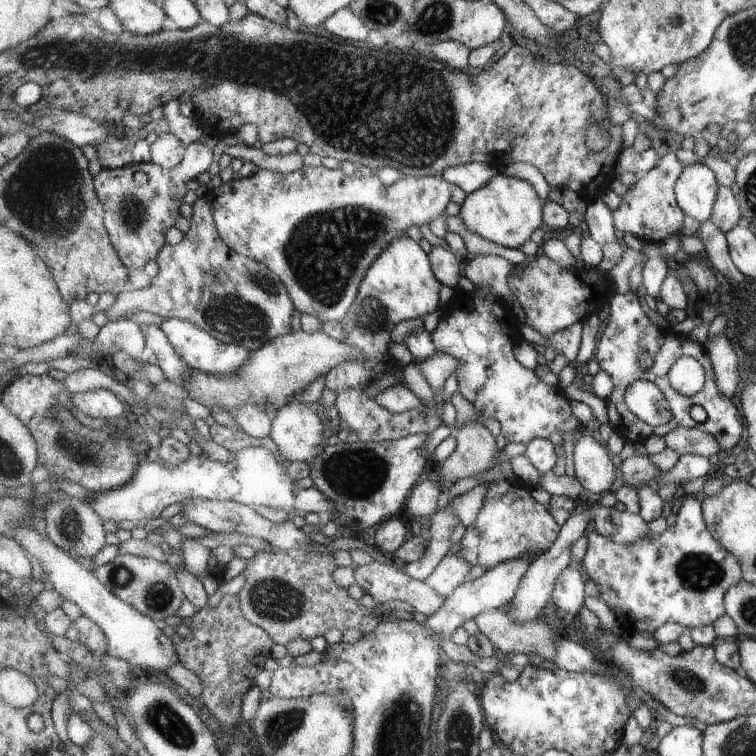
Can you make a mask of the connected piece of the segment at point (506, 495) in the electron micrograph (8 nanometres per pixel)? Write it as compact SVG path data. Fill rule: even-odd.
M518 478L503 479L489 485L474 523L465 530L457 554L473 567L485 566L491 570L515 558L543 554L559 538L561 529L562 526L555 522L549 509L531 496L530 484Z

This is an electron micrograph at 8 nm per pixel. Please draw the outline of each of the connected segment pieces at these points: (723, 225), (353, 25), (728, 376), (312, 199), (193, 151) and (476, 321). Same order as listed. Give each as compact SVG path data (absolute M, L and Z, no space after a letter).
M720 186L711 220L727 234L741 222L742 218L742 208L735 187Z
M350 6L342 8L328 18L323 26L327 32L341 40L350 40L358 45L364 44L369 36L369 28L363 24L363 19L357 16Z
M709 333L704 347L712 358L721 392L725 396L733 398L739 392L741 374L739 374L739 358L737 358L737 352L735 352L731 340L725 334L711 336Z
M303 165L293 173L259 169L253 176L235 177L210 190L208 199L212 201L215 226L227 246L273 270L273 274L283 280L301 314L313 316L319 322L340 322L344 326L355 304L357 290L375 260L395 240L407 238L408 228L429 226L433 218L441 216L451 202L451 194L451 183L433 175L421 178L404 176L392 185L384 186L372 174L361 177L357 172L347 175L339 169Z
M195 142L186 147L183 162L172 169L161 168L152 160L132 163L121 168L102 168L94 176L97 196L103 202L107 214L107 226L121 260L128 270L128 277L143 270L147 262L156 260L160 250L168 243L168 230L175 228L175 220L181 216L179 208L184 204L187 182L196 180L199 174L213 164L213 148L205 142Z
M477 288L478 293L465 308L454 305L450 309L447 320L439 320L432 339L439 352L451 354L459 358L459 392L473 404L483 417L495 418L501 424L501 434L508 442L519 442L527 446L535 438L549 438L553 432L559 431L576 435L581 430L592 429L594 424L579 421L571 412L569 399L559 385L541 382L534 370L525 368L515 356L515 344L520 342L517 337L521 333L516 317L504 298L491 288Z

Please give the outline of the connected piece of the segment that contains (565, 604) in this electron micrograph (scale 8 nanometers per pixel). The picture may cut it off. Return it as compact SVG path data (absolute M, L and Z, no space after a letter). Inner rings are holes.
M567 566L557 576L555 590L553 590L552 601L561 610L570 613L570 616L581 614L585 608L585 578L581 572L573 567Z

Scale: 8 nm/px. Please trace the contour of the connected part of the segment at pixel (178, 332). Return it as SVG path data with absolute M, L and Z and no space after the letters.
M166 319L162 322L161 328L164 330L169 342L175 346L175 352L183 356L183 362L189 364L196 370L205 370L215 376L225 376L225 374L239 374L241 368L245 368L247 362L251 362L251 351L239 344L221 342L209 332L179 319Z

